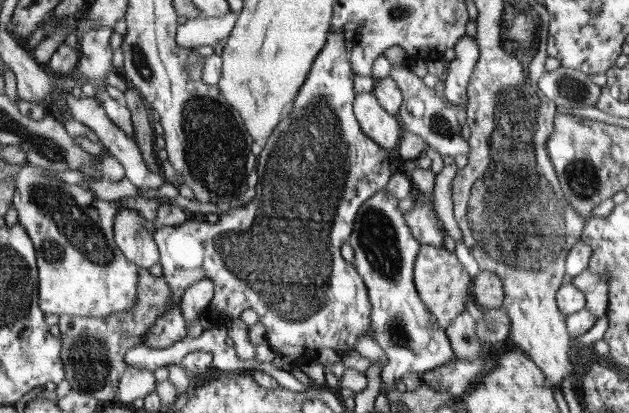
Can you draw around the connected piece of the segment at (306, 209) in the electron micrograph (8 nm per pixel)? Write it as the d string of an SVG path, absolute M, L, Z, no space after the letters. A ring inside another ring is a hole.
M332 27L330 33L327 35L327 42L324 44L323 50L317 56L312 70L308 74L308 79L305 80L304 86L301 87L300 94L293 100L291 112L283 115L280 123L277 123L275 131L269 136L263 151L257 157L257 174L258 182L256 185L255 197L247 208L233 208L233 212L229 212L229 216L220 216L216 224L210 224L204 219L197 219L190 217L185 223L176 226L157 226L156 231L152 233L154 241L158 246L160 252L160 263L162 266L162 275L168 282L172 290L172 297L168 309L161 314L159 318L150 326L150 329L142 336L141 345L147 348L161 348L167 349L174 346L178 340L186 336L187 326L181 308L181 301L183 293L188 286L201 279L209 279L214 282L214 297L212 298L210 306L207 308L207 318L214 324L227 325L230 320L240 317L243 310L253 309L266 328L266 342L281 356L287 355L298 361L305 361L307 358L315 358L318 352L329 348L335 350L340 355L351 354L356 351L358 340L362 336L372 337L372 315L373 308L370 296L368 295L368 287L364 283L360 273L356 271L354 265L347 262L341 256L341 247L351 238L353 230L355 230L357 214L360 208L372 198L376 192L383 190L389 182L389 178L395 172L395 166L387 154L387 150L383 150L379 144L375 144L373 140L369 140L364 132L361 132L360 123L357 120L356 114L353 114L355 106L353 105L353 72L351 72L351 64L349 64L349 52L346 49L346 30L343 27Z

